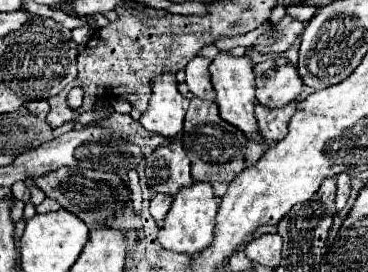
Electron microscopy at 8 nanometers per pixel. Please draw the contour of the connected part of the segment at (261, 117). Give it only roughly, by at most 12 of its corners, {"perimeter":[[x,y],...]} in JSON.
{"perimeter":[[295,101],[255,105],[259,133],[271,145],[287,135]]}

